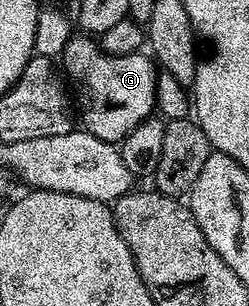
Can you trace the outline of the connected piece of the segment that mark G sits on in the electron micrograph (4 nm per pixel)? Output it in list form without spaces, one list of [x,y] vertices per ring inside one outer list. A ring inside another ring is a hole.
[[[75,35],[64,47],[61,61],[62,72],[68,78],[72,77],[69,85],[77,98],[78,108],[83,108],[82,128],[97,135],[97,139],[112,143],[123,141],[125,135],[129,135],[129,131],[137,127],[137,123],[156,112],[157,65],[146,52],[109,55],[94,36]]]

